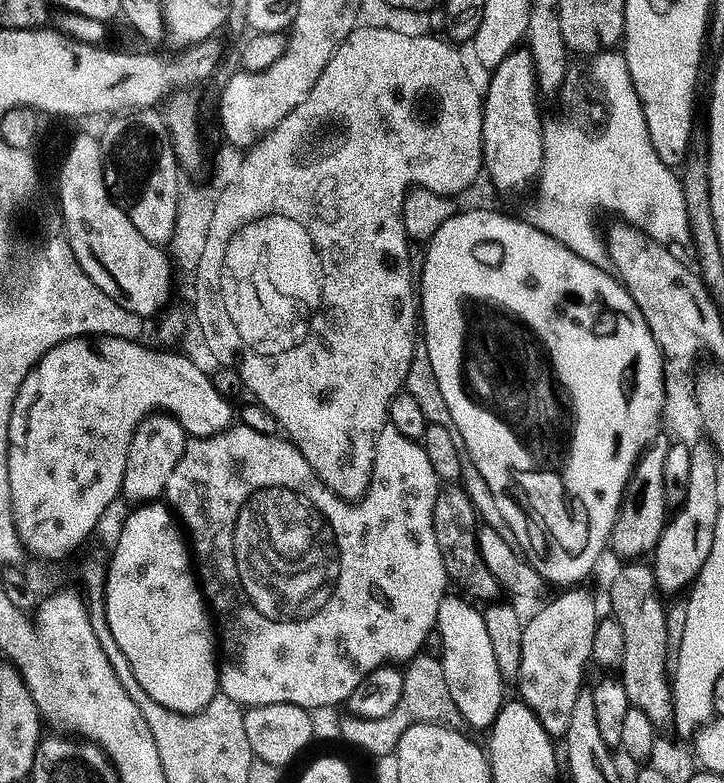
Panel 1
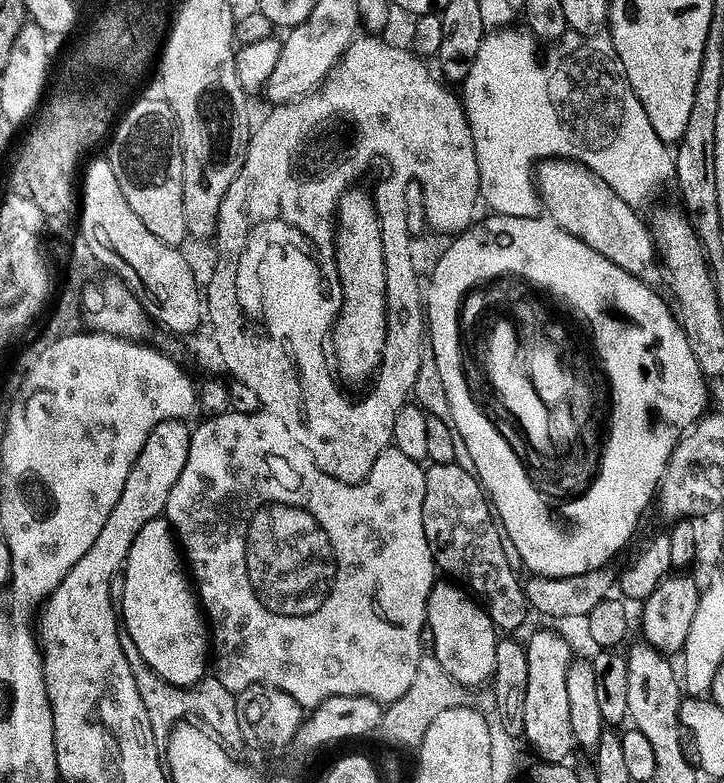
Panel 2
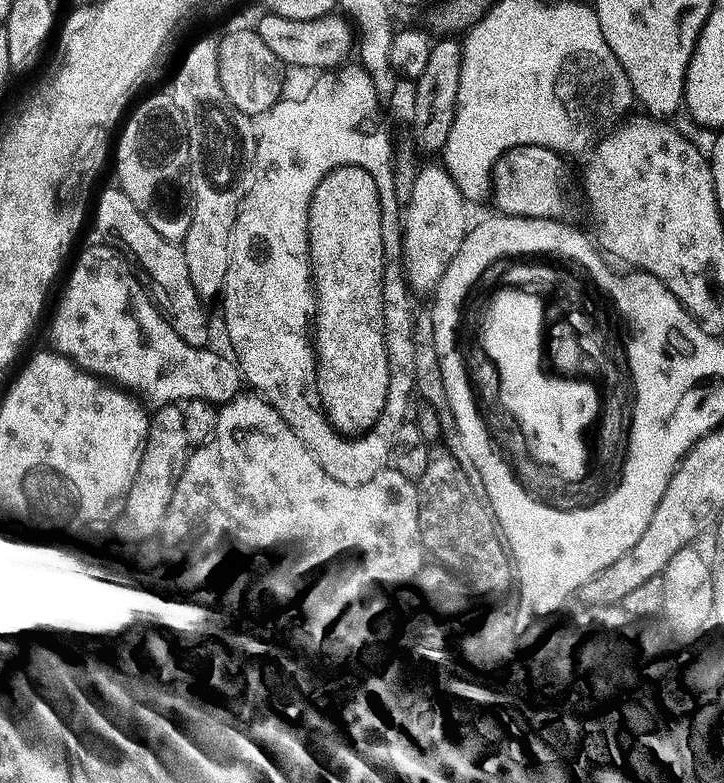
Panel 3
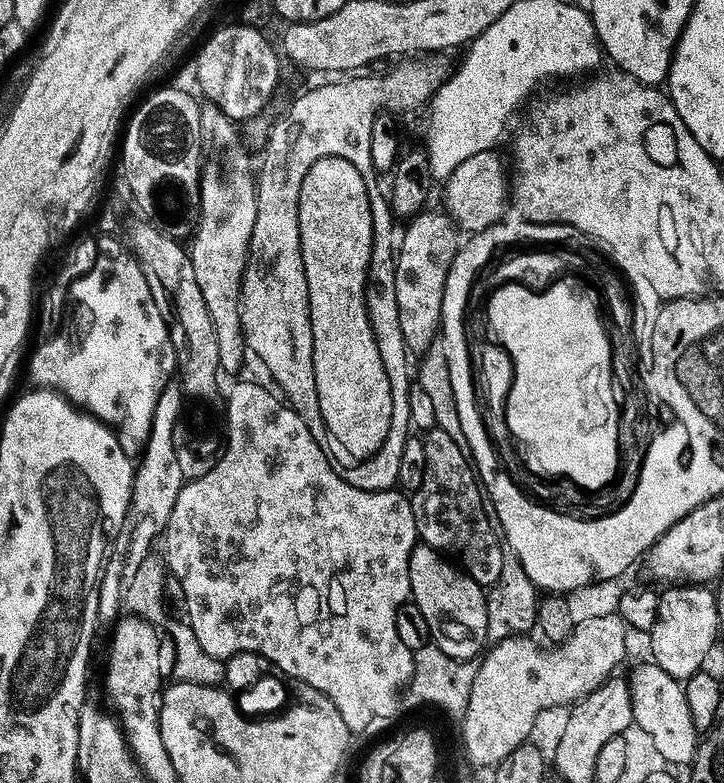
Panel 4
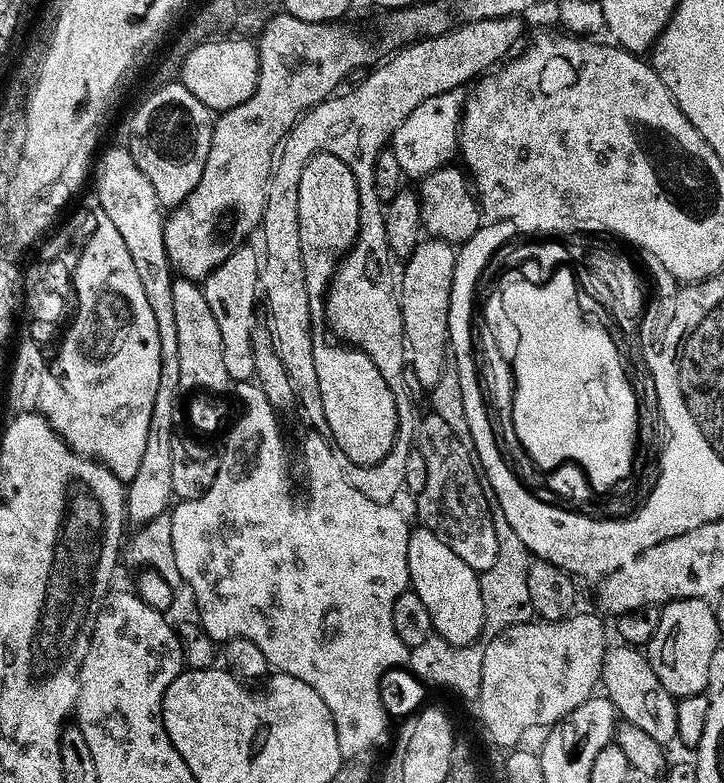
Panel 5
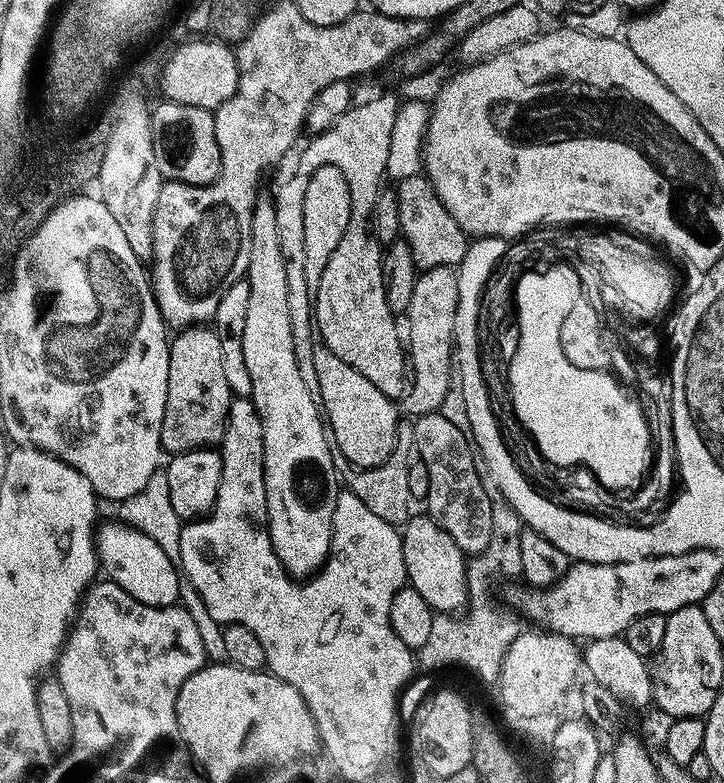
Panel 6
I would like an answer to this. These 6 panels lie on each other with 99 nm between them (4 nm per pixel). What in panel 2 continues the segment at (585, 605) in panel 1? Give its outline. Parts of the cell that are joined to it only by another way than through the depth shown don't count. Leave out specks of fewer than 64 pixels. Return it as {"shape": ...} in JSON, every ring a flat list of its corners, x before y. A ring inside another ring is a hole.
{"shape":[[536,632,526,641,529,660,529,685,526,693,526,720,523,739,537,752,539,759,546,764,569,763,572,748,577,747,574,729,570,718,570,701,567,690,568,672,574,667,572,661,572,648,556,632]]}

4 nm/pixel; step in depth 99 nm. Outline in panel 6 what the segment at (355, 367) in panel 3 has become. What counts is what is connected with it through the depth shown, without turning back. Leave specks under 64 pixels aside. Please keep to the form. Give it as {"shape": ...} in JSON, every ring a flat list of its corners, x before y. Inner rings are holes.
{"shape":[[323,168,310,178,310,186,306,186,304,199,304,281,309,293,315,294,322,282,322,274,326,274,326,266,330,266,330,258,342,243,346,235,346,226,350,226,350,186,337,168],[313,337,312,353,315,373,318,374,320,383,318,396,322,401,322,412,330,429,335,451,341,457,344,455,353,464,353,469,382,467,396,449,396,439,402,423,401,409,391,398,382,394,370,380,366,380,362,374,344,364,326,347,321,337]]}

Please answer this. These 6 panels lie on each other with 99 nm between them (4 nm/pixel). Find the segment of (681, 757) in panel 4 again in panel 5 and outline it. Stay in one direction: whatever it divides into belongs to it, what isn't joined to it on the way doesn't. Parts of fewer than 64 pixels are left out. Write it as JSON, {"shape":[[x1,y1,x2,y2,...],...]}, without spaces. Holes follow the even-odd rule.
{"shape":[[624,644,619,647,611,647,605,656,602,686,607,690,607,699,627,723,638,726,660,744,675,743,678,738,677,699,659,681,652,664,641,651]]}

